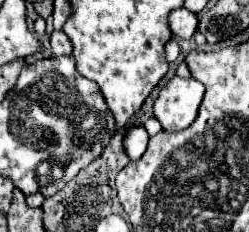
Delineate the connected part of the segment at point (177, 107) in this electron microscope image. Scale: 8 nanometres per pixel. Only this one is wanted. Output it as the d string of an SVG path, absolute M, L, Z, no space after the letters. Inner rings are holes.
M170 78L154 102L154 118L168 132L188 128L198 114L204 86L194 78Z

